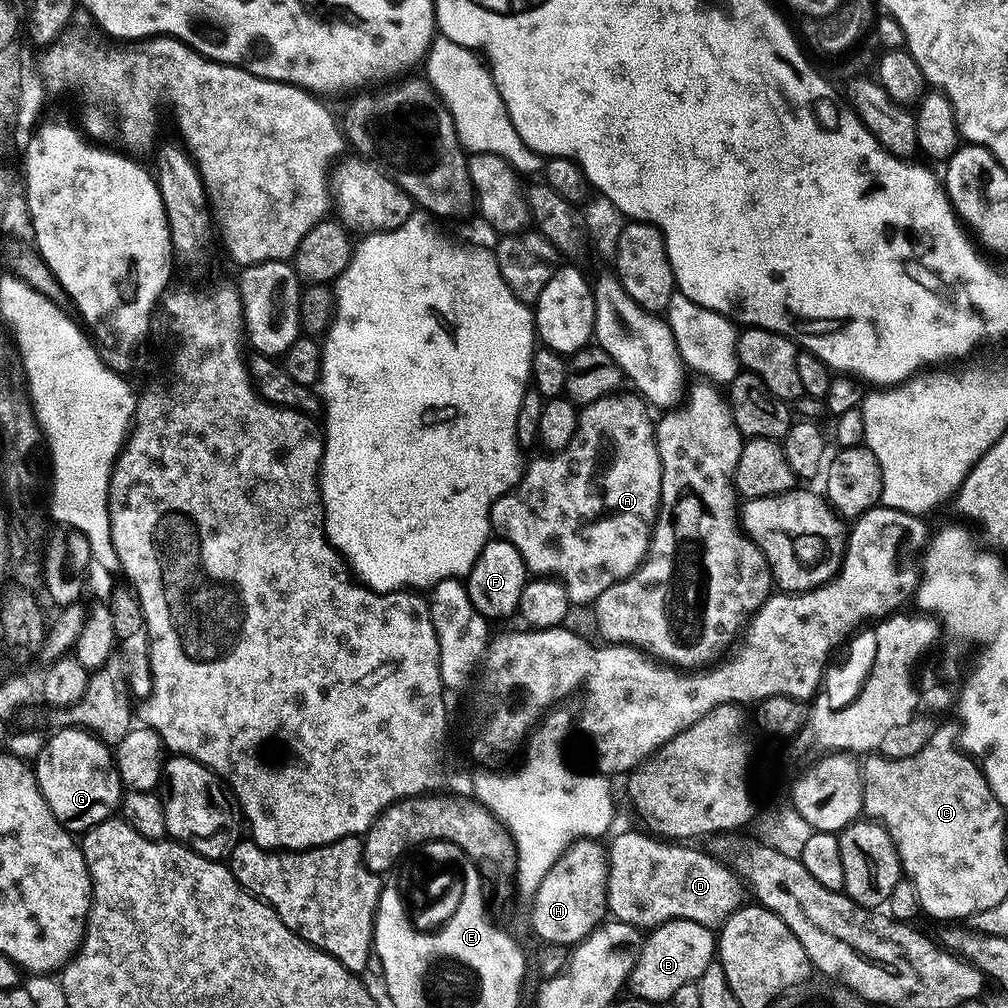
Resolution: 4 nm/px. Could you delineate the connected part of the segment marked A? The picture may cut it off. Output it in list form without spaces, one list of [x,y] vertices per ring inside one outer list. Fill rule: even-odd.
[[[613,394],[598,398],[592,404],[583,405],[580,408],[580,425],[574,434],[571,444],[561,452],[543,454],[532,465],[523,469],[520,482],[512,491],[508,492],[492,507],[492,527],[503,539],[508,540],[522,554],[522,562],[528,568],[529,573],[539,574],[544,578],[557,578],[568,591],[569,601],[573,605],[591,605],[602,594],[602,590],[610,590],[618,582],[622,582],[631,576],[644,562],[648,555],[648,544],[652,541],[652,525],[656,523],[656,513],[660,507],[660,487],[662,486],[662,470],[658,458],[658,446],[656,445],[656,430],[654,416],[651,416],[649,405],[639,395],[624,396],[625,394]]]

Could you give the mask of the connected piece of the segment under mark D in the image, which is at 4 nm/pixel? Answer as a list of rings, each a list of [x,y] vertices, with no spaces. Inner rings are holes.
[[[647,831],[620,832],[607,845],[608,911],[623,924],[633,924],[641,930],[651,930],[671,920],[689,920],[713,930],[719,929],[736,909],[745,903],[746,888],[741,877],[727,863],[719,864],[712,856],[684,842],[669,842]]]

